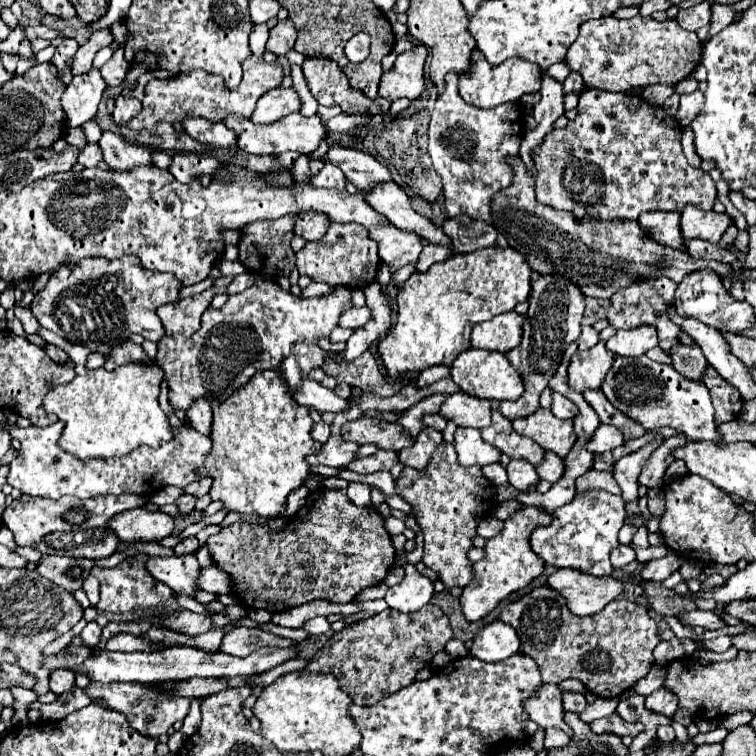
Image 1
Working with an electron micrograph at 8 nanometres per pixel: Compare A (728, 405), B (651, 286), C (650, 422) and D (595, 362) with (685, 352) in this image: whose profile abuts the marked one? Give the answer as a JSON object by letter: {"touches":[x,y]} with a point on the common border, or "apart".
{"A":{"touches":[703,372]},"B":{"touches":[673,348]},"C":{"touches":[685,376]},"D":"apart"}

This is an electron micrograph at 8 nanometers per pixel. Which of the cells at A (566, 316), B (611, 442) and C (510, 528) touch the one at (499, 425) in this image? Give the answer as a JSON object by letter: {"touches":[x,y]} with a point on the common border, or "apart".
{"A":{"touches":[501,413]},"B":"apart","C":"apart"}

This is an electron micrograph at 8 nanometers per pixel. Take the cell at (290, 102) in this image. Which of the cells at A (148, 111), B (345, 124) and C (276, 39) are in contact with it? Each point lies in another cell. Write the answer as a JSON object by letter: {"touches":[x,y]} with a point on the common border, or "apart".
{"A":{"touches":[260,97]},"B":"apart","C":"apart"}

